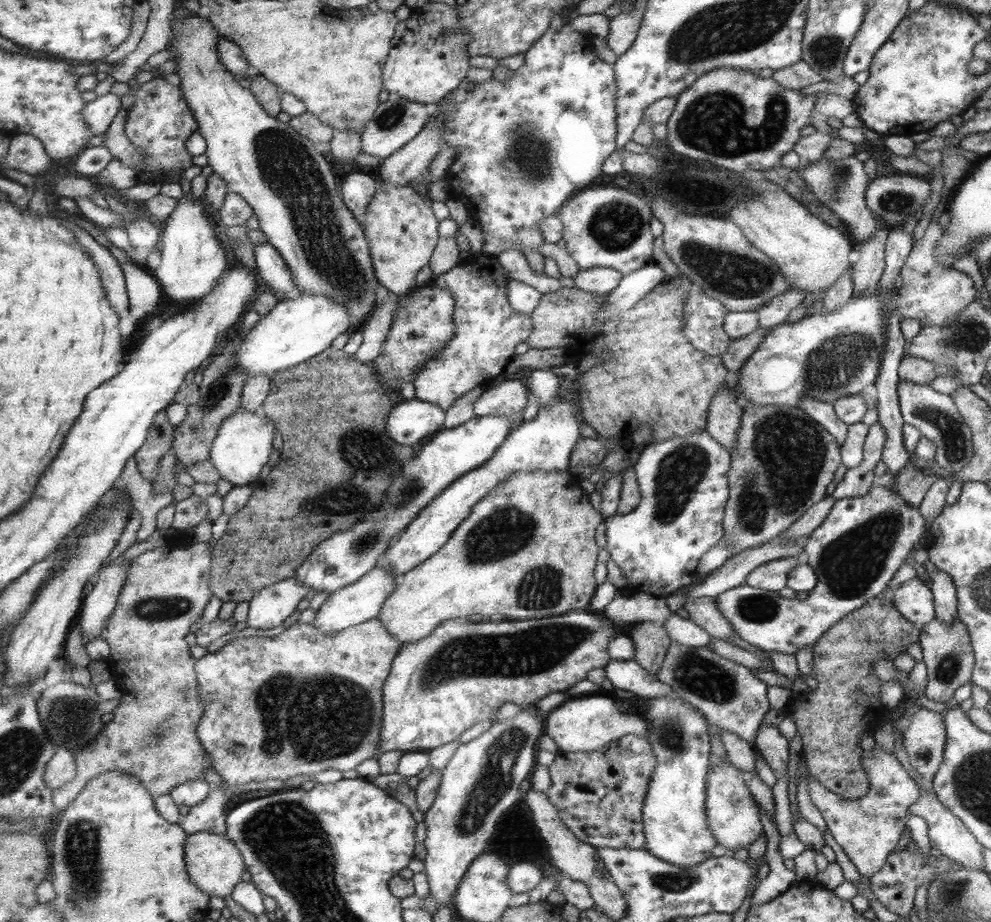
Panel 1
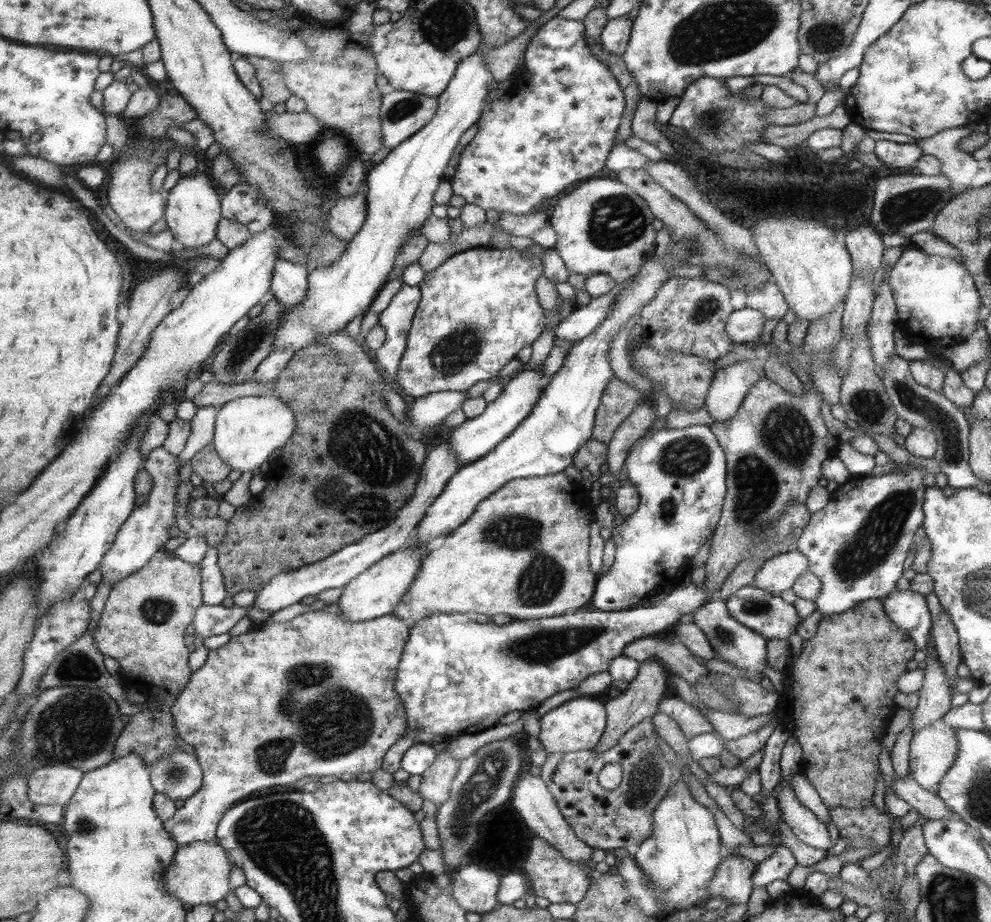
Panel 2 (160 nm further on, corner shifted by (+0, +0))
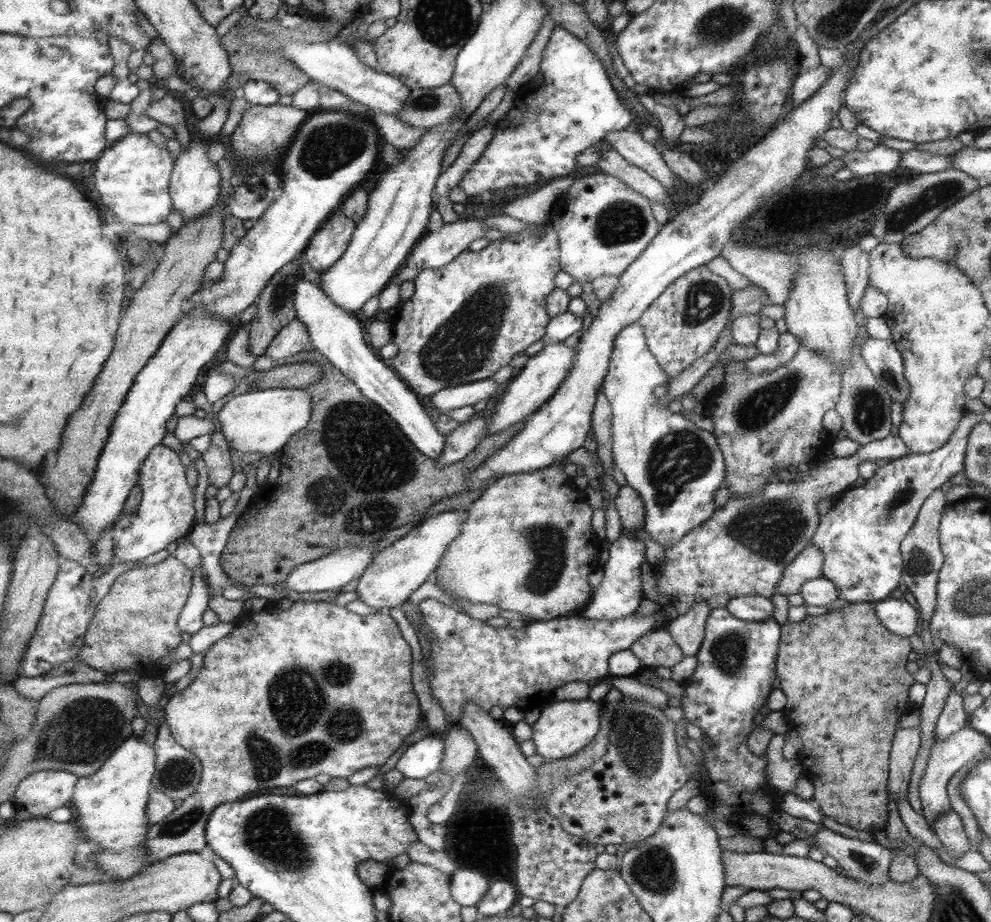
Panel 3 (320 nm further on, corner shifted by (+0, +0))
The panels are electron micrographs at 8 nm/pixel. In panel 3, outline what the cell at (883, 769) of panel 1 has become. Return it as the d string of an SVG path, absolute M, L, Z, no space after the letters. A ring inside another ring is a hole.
M951 808L945 815L941 815L937 821L933 821L931 829L935 837L941 841L946 852L958 854L960 857L971 849L963 830L962 820L954 811L951 811Z

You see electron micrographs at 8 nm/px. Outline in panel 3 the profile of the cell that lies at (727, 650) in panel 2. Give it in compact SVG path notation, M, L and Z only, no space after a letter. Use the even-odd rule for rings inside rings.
M725 607L723 608L712 608L709 611L707 620L704 624L704 637L701 643L701 646L697 649L697 652L694 654L696 665L693 671L693 674L690 676L689 680L682 683L682 697L676 704L682 710L682 716L684 721L687 723L694 724L698 726L702 735L700 736L700 749L701 749L701 758L703 758L702 762L700 762L701 766L705 768L707 771L707 776L703 777L701 782L703 786L703 793L701 795L705 796L708 810L710 808L715 808L719 805L725 805L727 809L731 810L730 824L732 826L737 826L739 823L743 823L744 818L753 817L756 814L755 811L751 809L749 803L755 797L769 797L769 792L771 792L773 786L769 782L769 778L766 777L766 765L767 760L765 760L766 756L763 755L761 757L756 753L752 753L749 749L749 746L746 744L746 738L750 734L750 732L754 729L753 726L756 726L755 722L753 722L753 716L759 712L759 708L761 706L765 706L765 700L770 695L771 692L771 682L774 682L775 676L775 656L777 654L777 644L781 642L781 626L771 618L765 621L746 621L739 620L738 617L731 616L730 612L727 612Z

